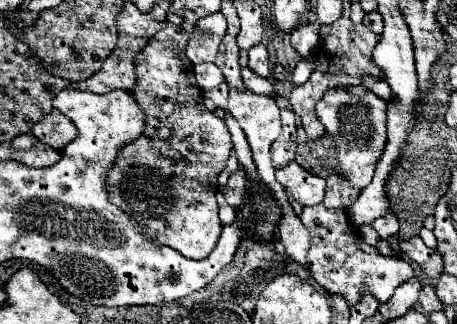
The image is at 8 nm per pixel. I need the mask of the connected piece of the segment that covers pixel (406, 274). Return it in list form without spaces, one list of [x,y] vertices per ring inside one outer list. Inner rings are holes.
[[[317,204],[317,206],[305,206],[299,218],[311,234],[311,250],[309,250],[311,276],[327,292],[343,294],[349,304],[361,300],[359,294],[361,286],[367,286],[379,302],[387,302],[397,286],[413,278],[413,268],[409,262],[397,256],[393,258],[383,256],[377,250],[373,250],[367,242],[363,242],[359,232],[355,232],[349,216],[345,216],[345,212],[329,210],[323,204]]]

